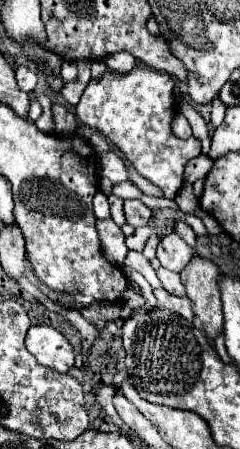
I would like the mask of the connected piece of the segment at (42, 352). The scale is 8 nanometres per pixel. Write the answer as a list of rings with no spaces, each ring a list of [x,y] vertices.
[[[32,325],[26,335],[26,349],[40,365],[66,373],[74,367],[74,351],[68,339],[50,325]]]

